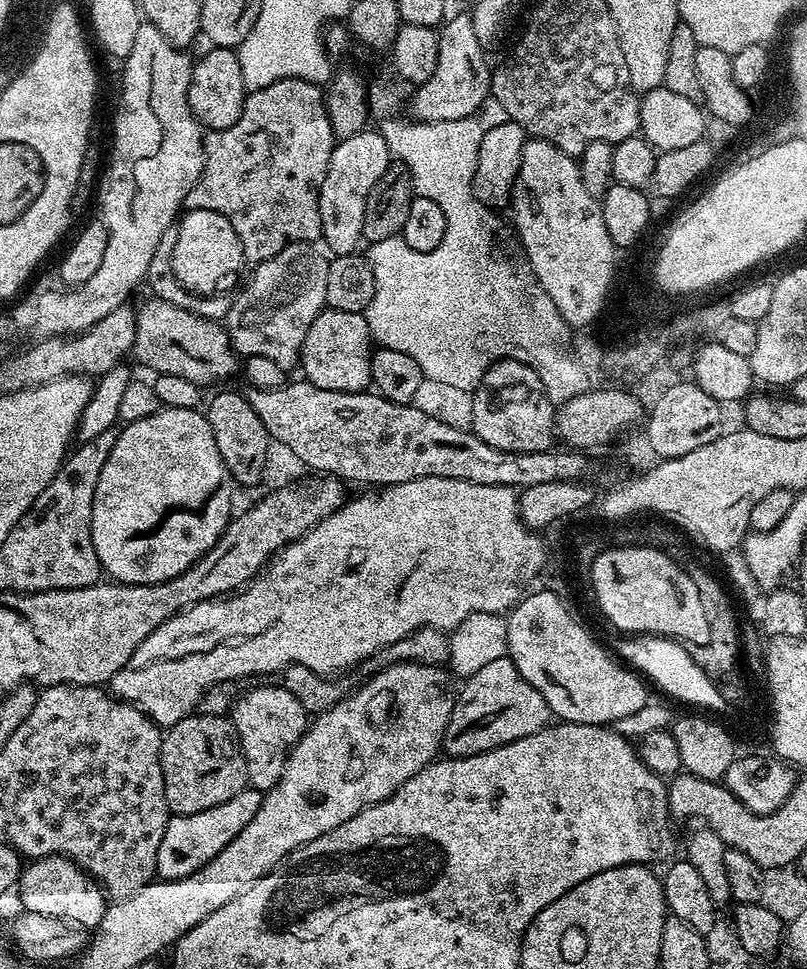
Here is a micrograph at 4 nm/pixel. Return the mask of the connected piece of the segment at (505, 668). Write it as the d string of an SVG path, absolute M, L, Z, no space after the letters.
M507 656L482 666L478 674L467 677L463 684L464 689L459 689L450 722L444 731L442 748L449 757L489 752L518 738L541 732L553 719L546 698L542 698L542 694L518 674L518 666L514 666Z

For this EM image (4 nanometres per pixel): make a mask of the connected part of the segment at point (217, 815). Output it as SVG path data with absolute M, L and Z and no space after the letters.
M249 786L234 794L234 798L222 802L222 806L202 810L202 814L172 816L158 846L156 876L161 880L181 880L209 864L222 849L234 842L234 838L238 838L238 830L242 830L242 826L246 826L246 822L258 814L261 799L262 793Z

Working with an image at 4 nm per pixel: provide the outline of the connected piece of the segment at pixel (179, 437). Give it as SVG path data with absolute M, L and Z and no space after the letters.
M161 407L150 418L142 418L133 424L124 424L119 429L114 446L110 450L110 458L106 458L106 466L102 466L102 475L98 477L98 490L94 490L94 510L92 511L92 537L94 550L98 554L98 562L105 573L108 572L113 581L121 584L161 584L181 576L197 560L201 560L210 549L220 541L220 536L228 529L233 519L232 488L234 481L228 472L226 462L222 462L222 454L218 454L218 446L214 442L214 430L210 430L210 422L203 411L195 408Z

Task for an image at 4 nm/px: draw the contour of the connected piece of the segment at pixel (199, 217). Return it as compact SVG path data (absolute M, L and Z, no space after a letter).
M212 210L185 211L176 227L178 228L178 238L172 255L172 269L175 272L177 283L183 289L185 287L198 294L212 294L220 289L224 282L232 279L240 266L243 266L243 248L239 229L224 215Z

